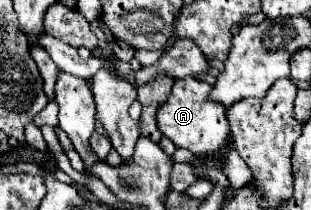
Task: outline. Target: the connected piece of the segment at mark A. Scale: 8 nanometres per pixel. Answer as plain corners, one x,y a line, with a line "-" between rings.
192,76
178,78
172,84
172,92
164,104
158,106
156,122
160,132
170,138
178,148
190,150
192,154
216,154
226,148
228,140
228,120
224,106
216,106
216,102
208,102
210,84
200,82

